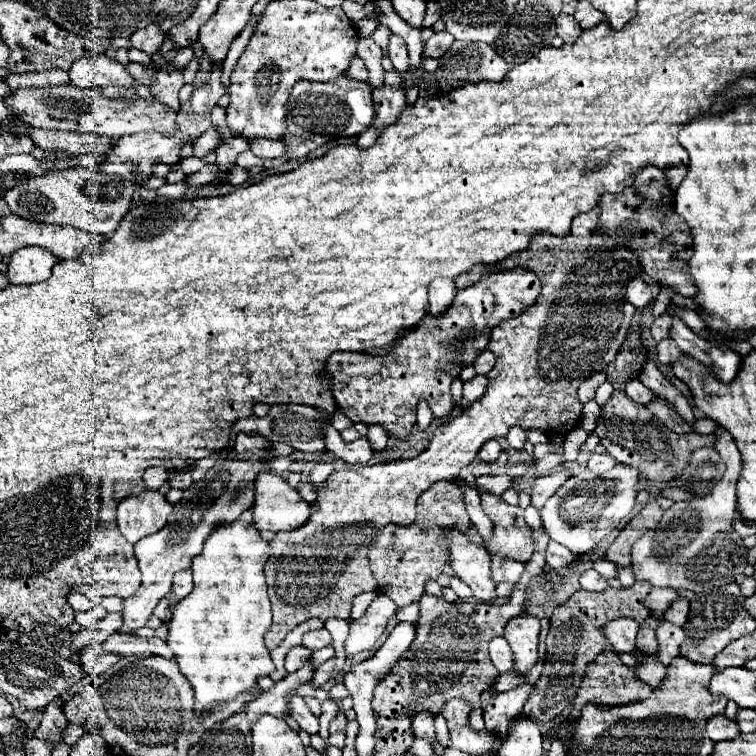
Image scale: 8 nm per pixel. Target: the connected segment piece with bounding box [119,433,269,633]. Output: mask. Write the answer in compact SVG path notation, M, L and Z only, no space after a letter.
M239 433L235 437L231 457L243 457L243 459L231 459L223 467L209 469L203 475L203 479L195 481L189 489L185 489L181 501L173 505L173 515L171 515L173 523L167 523L159 533L155 533L151 537L143 537L141 541L135 543L135 559L139 563L143 583L133 597L125 599L125 607L123 607L125 623L119 629L121 633L129 633L131 629L145 627L145 623L151 617L159 599L167 597L167 593L171 591L173 575L181 569L189 569L193 557L201 553L203 543L209 537L209 533L213 533L221 525L229 525L231 521L235 521L243 511L247 511L253 505L255 475L253 475L251 463L245 459L251 459L251 461L267 459L269 457L267 447L269 447L269 441L265 441L261 437L251 437L251 435Z

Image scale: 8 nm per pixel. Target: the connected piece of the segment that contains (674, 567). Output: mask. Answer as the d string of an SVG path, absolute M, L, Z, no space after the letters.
M717 427L715 435L715 449L727 465L723 479L707 495L673 503L673 507L669 507L661 517L657 529L651 529L637 539L631 551L631 569L635 581L649 581L653 587L691 589L701 593L735 583L735 579L745 571L747 547L733 529L733 519L737 515L735 485L741 475L743 461L733 437L723 427Z

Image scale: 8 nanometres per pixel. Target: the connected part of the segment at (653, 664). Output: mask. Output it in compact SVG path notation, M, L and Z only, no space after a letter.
M639 657L639 661L641 661L641 667L635 669L635 673L639 673L639 677L645 679L645 683L655 687L657 681L661 681L661 677L667 673L665 667L657 659L643 659L643 657Z

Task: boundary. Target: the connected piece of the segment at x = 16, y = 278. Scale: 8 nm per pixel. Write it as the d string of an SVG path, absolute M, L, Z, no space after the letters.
M23 247L11 255L7 277L13 285L33 285L43 283L51 277L51 269L59 259L47 249Z

